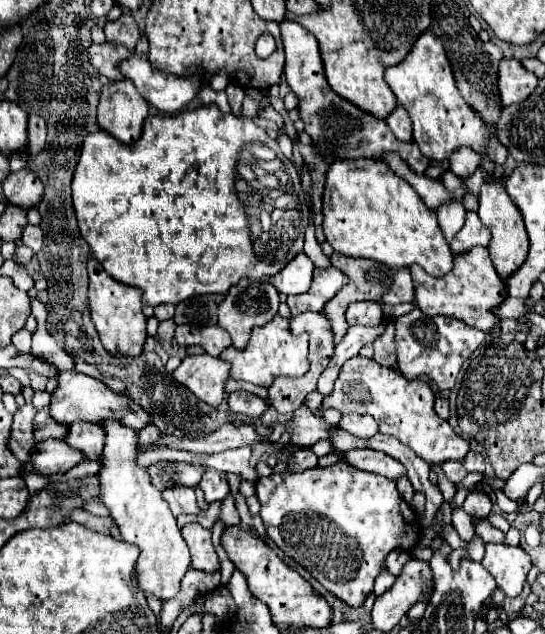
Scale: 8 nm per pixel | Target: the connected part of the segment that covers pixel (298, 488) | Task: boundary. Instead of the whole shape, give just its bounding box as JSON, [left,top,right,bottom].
[257,461,419,607]

